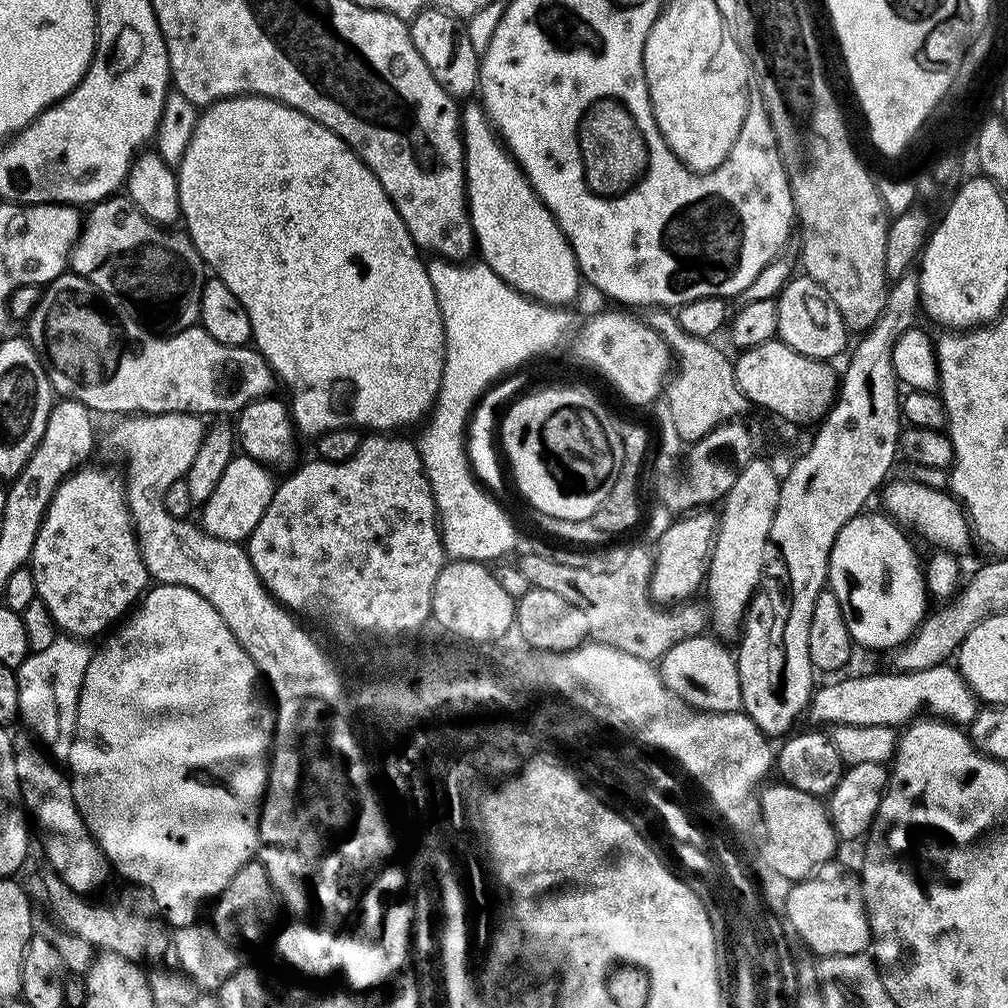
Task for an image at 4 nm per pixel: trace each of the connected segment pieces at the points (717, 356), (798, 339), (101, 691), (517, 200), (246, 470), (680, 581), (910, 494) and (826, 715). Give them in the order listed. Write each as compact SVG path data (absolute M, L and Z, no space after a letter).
M652 310L647 313L646 322L660 337L668 343L668 349L672 351L676 361L674 371L666 384L666 407L670 410L670 418L674 421L674 426L678 429L678 438L685 445L691 446L696 441L702 439L706 434L710 434L720 424L727 424L735 421L744 411L750 408L748 399L742 394L742 390L736 384L736 365L720 348L715 348L712 340L694 338L686 334L678 326L675 315L668 310Z
M798 274L789 280L776 299L778 310L777 337L791 349L806 354L815 360L829 361L840 355L846 346L850 333L845 326L841 311L831 301L830 294L806 275Z
M156 584L144 593L123 624L121 632L113 631L107 637L109 640L100 649L97 647L93 651L90 666L86 666L86 678L78 698L74 746L70 746L66 768L70 773L74 802L90 834L94 834L98 846L106 854L109 865L114 866L115 871L117 868L128 882L150 890L163 919L169 925L172 923L173 929L178 929L197 923L196 911L203 906L204 900L215 901L220 892L226 890L226 882L230 882L230 878L234 878L234 874L238 874L238 870L242 870L242 866L246 866L246 862L257 855L260 843L260 805L264 803L264 789L268 786L274 716L269 709L268 712L264 709L256 693L256 663L250 654L246 654L246 650L242 650L238 638L230 634L230 626L222 622L222 614L218 614L218 610L214 610L214 606L210 606L202 594L186 586Z
M479 103L463 105L460 137L464 139L468 217L479 259L522 295L549 306L568 306L582 285L574 250L548 207L536 197L532 183L496 135Z
M243 454L233 458L230 466L226 466L226 474L222 474L218 486L214 486L214 494L210 494L208 501L202 505L204 531L223 540L247 541L262 514L266 514L266 506L270 506L270 498L276 492L277 481L272 480L272 472L269 465L251 460Z
M705 506L687 514L680 514L660 536L654 547L650 594L658 604L675 606L687 601L696 591L701 591L708 575L708 562L712 555L712 544L716 541L718 516L711 507Z
M892 478L883 485L882 497L884 496L883 511L895 523L905 529L917 528L930 543L936 544L937 549L960 554L960 551L969 543L973 543L974 537L970 527L970 521L959 500L952 495L951 491L940 491L930 489L928 486L920 485L916 481Z
M945 662L938 666L930 666L926 670L913 672L872 672L869 676L848 676L845 680L836 680L833 684L824 684L812 693L808 704L807 719L812 719L816 726L844 725L846 727L888 727L903 729L913 720L923 717L929 708L933 717L949 721L957 726L968 726L975 720L976 713L982 708L981 701L972 693L972 687L962 678L959 668Z

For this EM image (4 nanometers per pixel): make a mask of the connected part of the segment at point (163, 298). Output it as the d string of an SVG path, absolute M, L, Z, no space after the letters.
M113 194L106 200L97 200L87 209L80 236L72 245L70 268L76 275L91 282L109 304L137 320L150 332L171 336L173 332L186 330L199 321L206 265L194 242L187 231L173 230L147 220L127 195Z

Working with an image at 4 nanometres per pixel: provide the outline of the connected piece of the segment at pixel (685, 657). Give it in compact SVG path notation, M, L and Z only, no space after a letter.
M701 634L670 646L666 654L658 661L658 671L662 682L682 702L686 702L698 712L738 712L742 708L742 686L738 682L738 666L733 649L727 648L723 639L712 634Z

